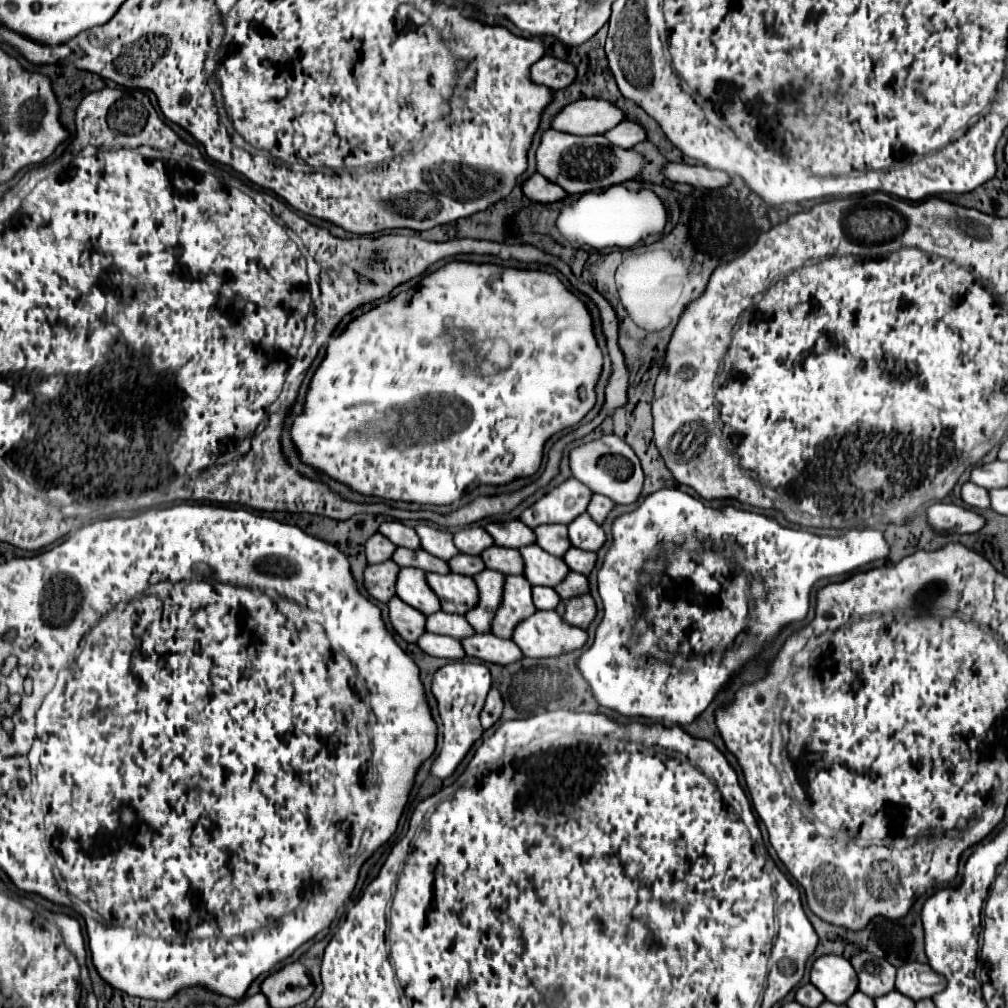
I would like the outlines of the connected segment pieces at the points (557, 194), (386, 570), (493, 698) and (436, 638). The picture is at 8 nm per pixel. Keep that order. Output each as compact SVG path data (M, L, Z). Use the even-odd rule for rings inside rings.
M533 174L525 184L523 184L523 194L533 200L533 202L543 202L543 204L551 204L551 202L559 202L567 196L567 192L555 184L545 180L541 174Z
M387 560L385 564L367 566L365 568L365 588L375 600L389 602L395 596L397 576L399 576L399 566L393 560Z
M491 690L489 696L487 696L487 702L485 702L485 708L481 712L481 724L483 728L491 728L499 718L501 718L501 712L503 712L503 698L501 698L501 692L499 690Z
M425 632L417 644L429 656L447 658L447 660L461 660L461 658L465 658L465 650L463 650L461 642L457 638L451 638L451 636L439 636L439 634Z

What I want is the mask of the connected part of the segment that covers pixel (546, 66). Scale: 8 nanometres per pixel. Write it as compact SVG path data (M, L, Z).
M551 54L543 56L539 62L531 66L531 78L537 84L543 84L551 90L567 88L577 76L577 70L571 62L565 62L561 58L555 58Z

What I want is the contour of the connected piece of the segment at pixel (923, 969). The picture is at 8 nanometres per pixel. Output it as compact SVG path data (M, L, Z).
M907 962L897 968L897 990L917 1002L945 990L945 978L935 974L929 964Z

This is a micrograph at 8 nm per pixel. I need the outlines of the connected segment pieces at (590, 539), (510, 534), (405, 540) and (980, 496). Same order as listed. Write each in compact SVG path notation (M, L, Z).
M581 514L573 524L569 524L569 540L575 548L597 552L605 544L607 536L589 514Z
M521 520L487 524L485 530L493 536L495 544L503 548L521 548L527 544L535 544L535 532L529 530Z
M389 520L389 522L383 522L379 526L379 532L383 536L387 536L393 544L401 546L401 548L409 548L409 550L421 550L421 542L419 542L419 536L417 532L403 524L403 522L397 522L397 520Z
M967 482L967 484L963 486L961 496L963 496L965 504L969 504L969 506L973 506L973 508L985 510L985 508L989 508L989 504L991 504L991 502L989 502L989 492L987 492L985 488L977 486L977 484L971 484L971 482Z

